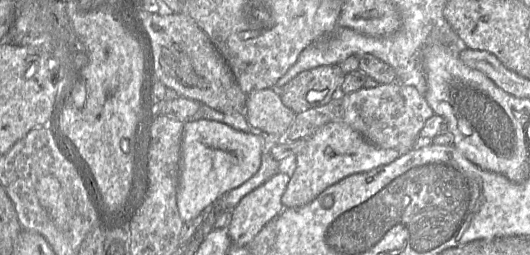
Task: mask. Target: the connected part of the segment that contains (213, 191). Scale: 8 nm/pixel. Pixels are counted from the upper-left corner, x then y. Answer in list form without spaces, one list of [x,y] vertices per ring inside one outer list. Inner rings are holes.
[[[199,119],[184,123],[177,207],[183,222],[197,217],[205,207],[254,176],[261,165],[265,135],[243,132],[224,123]]]

